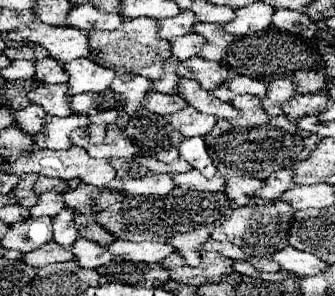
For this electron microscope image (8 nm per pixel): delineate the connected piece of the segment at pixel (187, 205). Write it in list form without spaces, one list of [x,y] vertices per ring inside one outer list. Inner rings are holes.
[[[173,189],[171,195],[165,197],[129,197],[113,203],[111,207],[95,213],[93,221],[107,229],[115,239],[127,239],[127,241],[157,241],[157,243],[167,243],[171,245],[189,267],[197,267],[201,255],[197,255],[197,247],[209,241],[211,229],[215,229],[219,223],[223,223],[231,215],[231,203],[221,195],[221,193],[201,193],[201,191],[191,191],[191,189]]]

